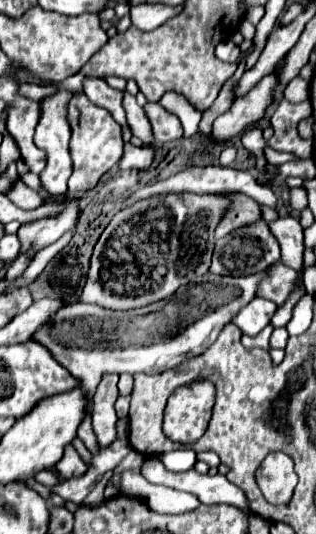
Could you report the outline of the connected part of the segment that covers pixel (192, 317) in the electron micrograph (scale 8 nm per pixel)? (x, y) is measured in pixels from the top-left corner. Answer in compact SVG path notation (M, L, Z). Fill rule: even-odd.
M205 273L193 283L179 287L169 299L155 301L151 305L131 311L111 311L99 305L77 303L63 307L51 315L51 321L31 337L55 355L55 359L71 369L77 377L82 391L90 401L89 411L77 430L77 437L83 441L92 455L99 451L92 428L92 398L103 375L107 373L145 373L155 375L177 367L179 363L203 353L219 335L219 329L239 313L257 291L259 281L265 273L251 277L227 277Z

